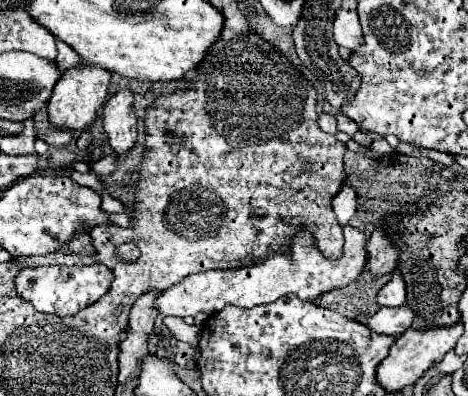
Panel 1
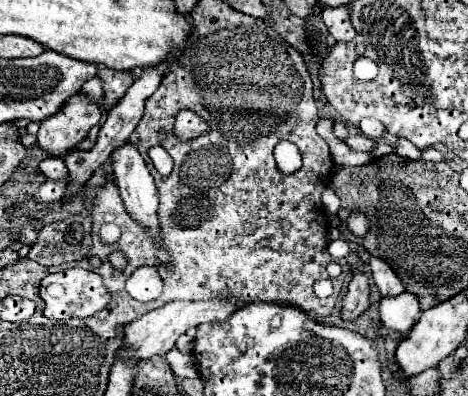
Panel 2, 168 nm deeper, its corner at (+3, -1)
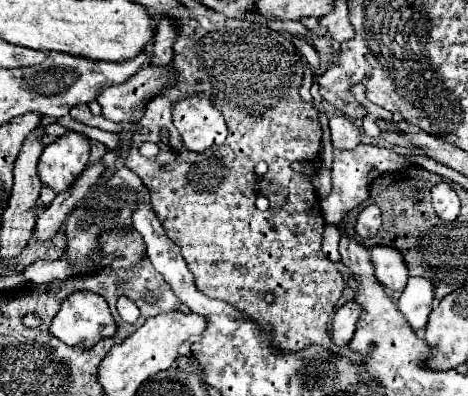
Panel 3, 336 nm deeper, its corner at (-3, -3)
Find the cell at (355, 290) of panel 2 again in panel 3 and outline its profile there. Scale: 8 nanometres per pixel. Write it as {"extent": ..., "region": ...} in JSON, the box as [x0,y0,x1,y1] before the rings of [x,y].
{"extent":[331,301,359,347],"region":[[[347,301],[341,309],[337,309],[331,325],[331,339],[337,347],[347,345],[351,341],[357,319],[359,319],[359,305],[355,301]]]}

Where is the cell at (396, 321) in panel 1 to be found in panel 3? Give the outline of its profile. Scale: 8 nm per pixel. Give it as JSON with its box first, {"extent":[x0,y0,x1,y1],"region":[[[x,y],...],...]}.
{"extent":[397,277,433,331],"region":[[[409,277],[409,283],[397,301],[401,313],[405,315],[413,331],[423,329],[427,325],[427,317],[433,311],[433,303],[433,283],[425,277]]]}

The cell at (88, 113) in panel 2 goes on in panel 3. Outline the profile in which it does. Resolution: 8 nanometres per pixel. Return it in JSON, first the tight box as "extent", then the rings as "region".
{"extent":[37,131,89,193],"region":[[[67,131],[55,143],[43,149],[37,175],[41,183],[55,193],[67,191],[83,173],[89,159],[89,139],[81,133]]]}

